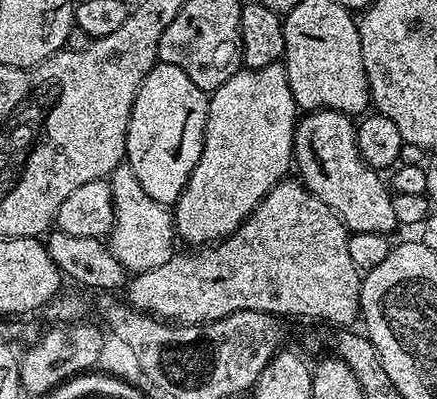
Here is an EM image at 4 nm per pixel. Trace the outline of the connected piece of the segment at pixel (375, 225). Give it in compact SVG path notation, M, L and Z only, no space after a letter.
M316 109L314 111L308 112L306 115L300 116L298 118L297 124L295 126L295 151L293 154L293 165L297 170L299 168L299 173L297 173L298 180L302 181L304 185L307 186L308 191L313 195L317 195L317 199L321 199L321 203L325 203L338 215L341 220L343 220L343 226L349 230L351 233L364 233L365 231L373 231L374 233L385 233L388 235L394 234L397 229L397 215L393 215L393 193L389 188L388 182L383 181L381 178L380 170L372 169L368 165L367 160L361 155L359 150L359 144L357 143L357 135L355 130L357 128L356 122L352 120L350 116L346 113L338 113L332 109Z

